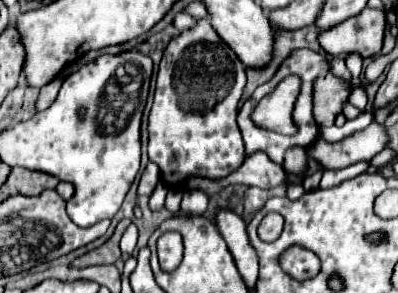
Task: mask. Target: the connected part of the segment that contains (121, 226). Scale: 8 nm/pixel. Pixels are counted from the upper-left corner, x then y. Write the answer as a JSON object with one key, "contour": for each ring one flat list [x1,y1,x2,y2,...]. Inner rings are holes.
{"contour":[[122,219,120,223,118,223,118,227,116,227,116,231,114,231,114,235,102,245,102,247,98,247,98,249,94,249,94,251,88,251,88,253,84,253,82,257,78,257,78,259,74,259,72,263,70,263,70,267,78,267,78,269,84,269,84,267,88,267,88,265,100,265,100,263,114,263,118,257,120,257,120,247,118,247,118,241,120,241,120,237,122,237,122,233,126,231,126,227,130,225,130,219]]}

